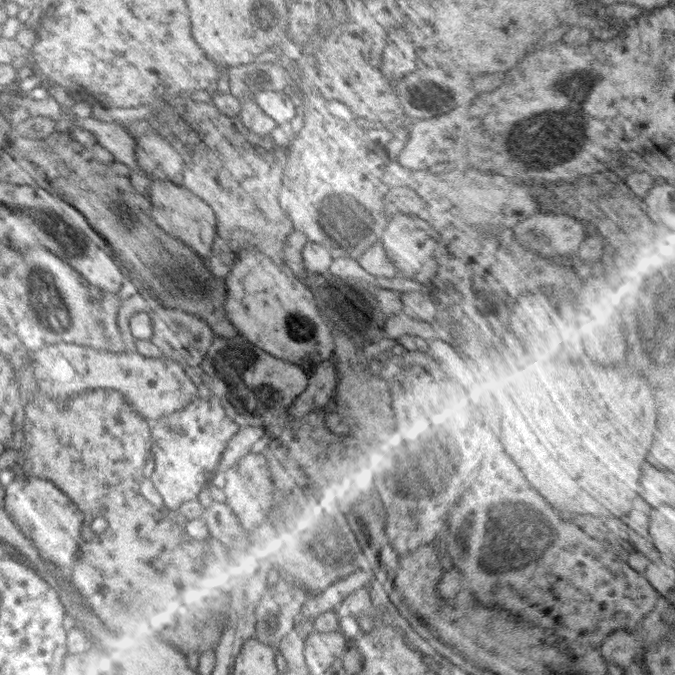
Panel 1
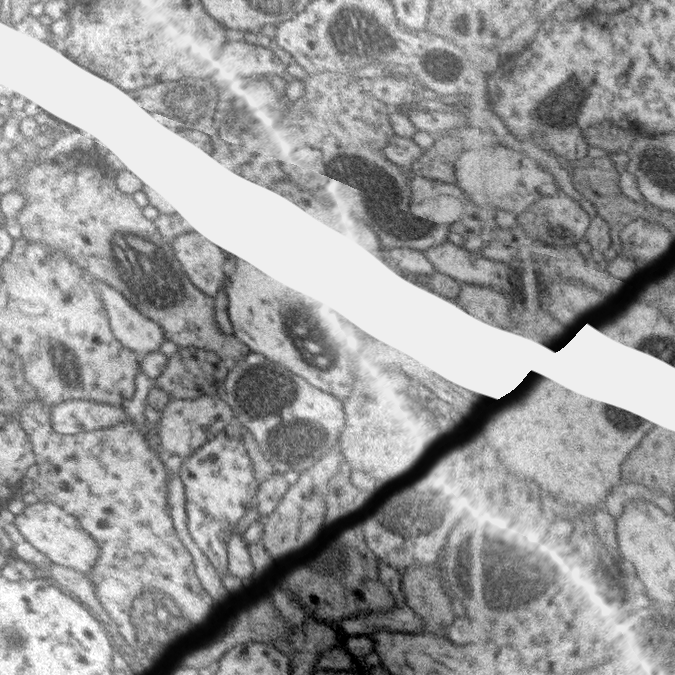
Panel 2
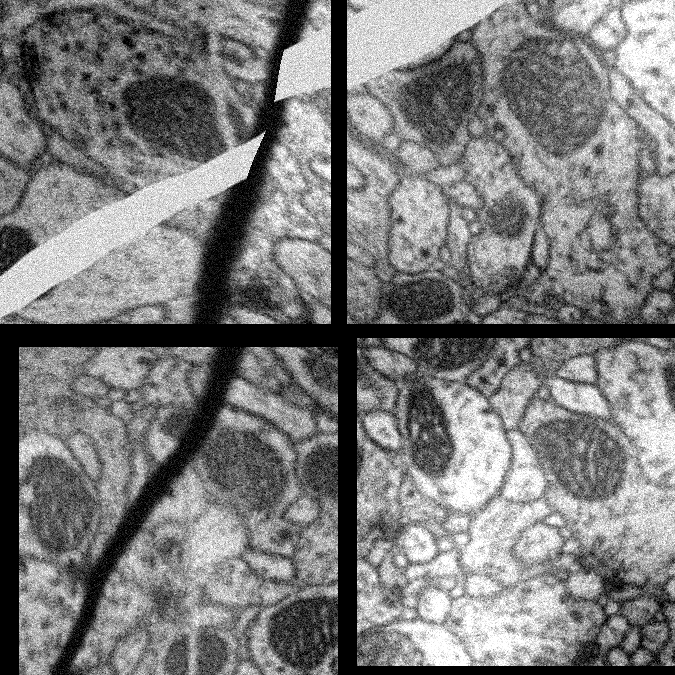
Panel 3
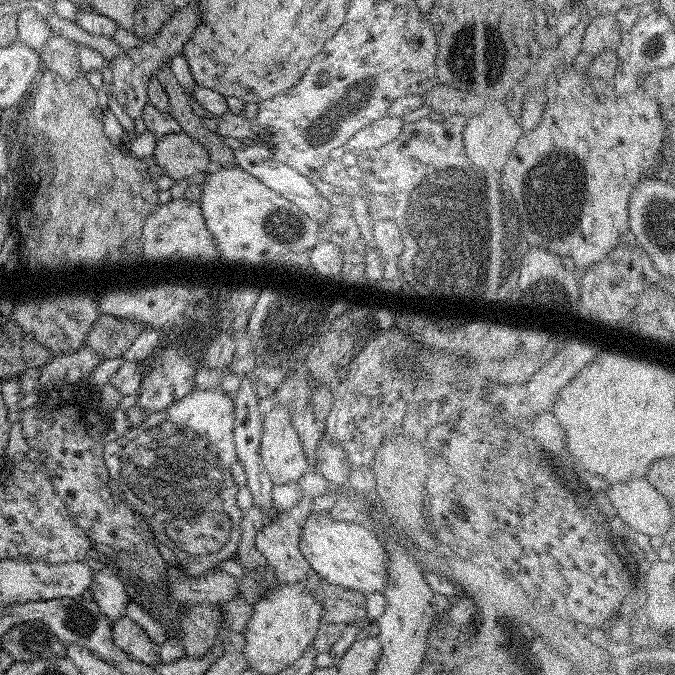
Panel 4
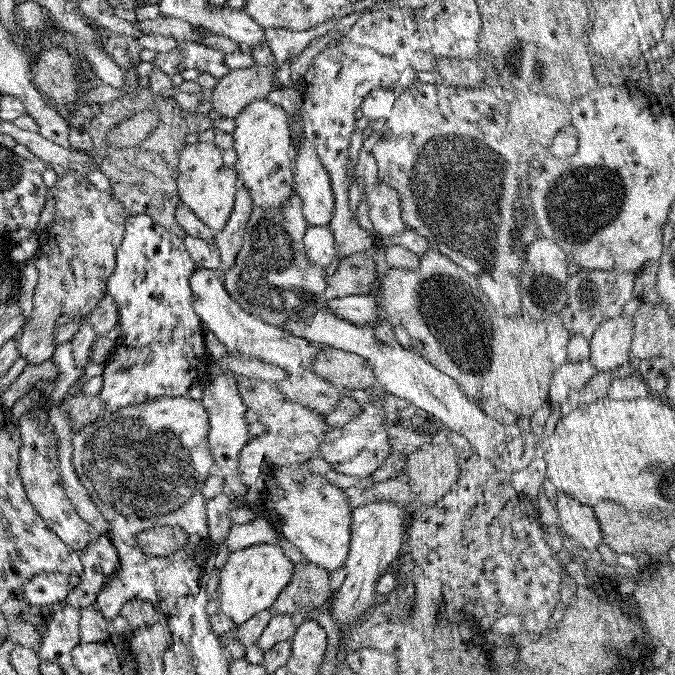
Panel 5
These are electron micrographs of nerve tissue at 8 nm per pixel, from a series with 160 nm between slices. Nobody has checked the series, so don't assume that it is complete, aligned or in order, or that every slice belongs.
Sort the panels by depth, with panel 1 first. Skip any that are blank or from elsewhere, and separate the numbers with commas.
1, 2, 3, 4, 5

